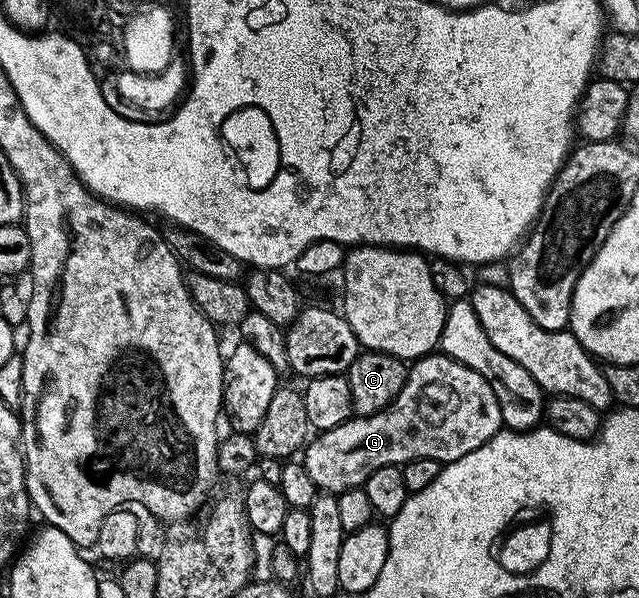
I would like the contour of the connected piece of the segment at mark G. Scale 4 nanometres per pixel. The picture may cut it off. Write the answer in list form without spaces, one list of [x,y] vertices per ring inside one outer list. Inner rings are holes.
[[[430,353],[418,358],[410,366],[405,387],[391,405],[371,416],[354,416],[314,436],[304,448],[303,464],[318,490],[338,495],[349,489],[362,488],[369,475],[379,467],[401,467],[419,458],[437,459],[441,465],[456,461],[483,446],[503,426],[501,407],[488,381],[479,372],[473,371],[468,365],[457,363],[444,353]]]

